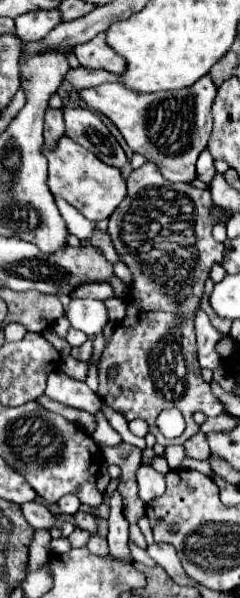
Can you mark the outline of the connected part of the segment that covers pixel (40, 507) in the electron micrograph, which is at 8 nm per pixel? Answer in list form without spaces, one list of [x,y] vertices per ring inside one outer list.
[[[27,502],[27,504],[21,504],[21,510],[23,510],[23,516],[27,518],[27,522],[35,528],[35,530],[53,530],[53,528],[59,528],[63,532],[63,536],[69,536],[75,528],[69,522],[63,522],[59,520],[45,504],[41,502]]]

